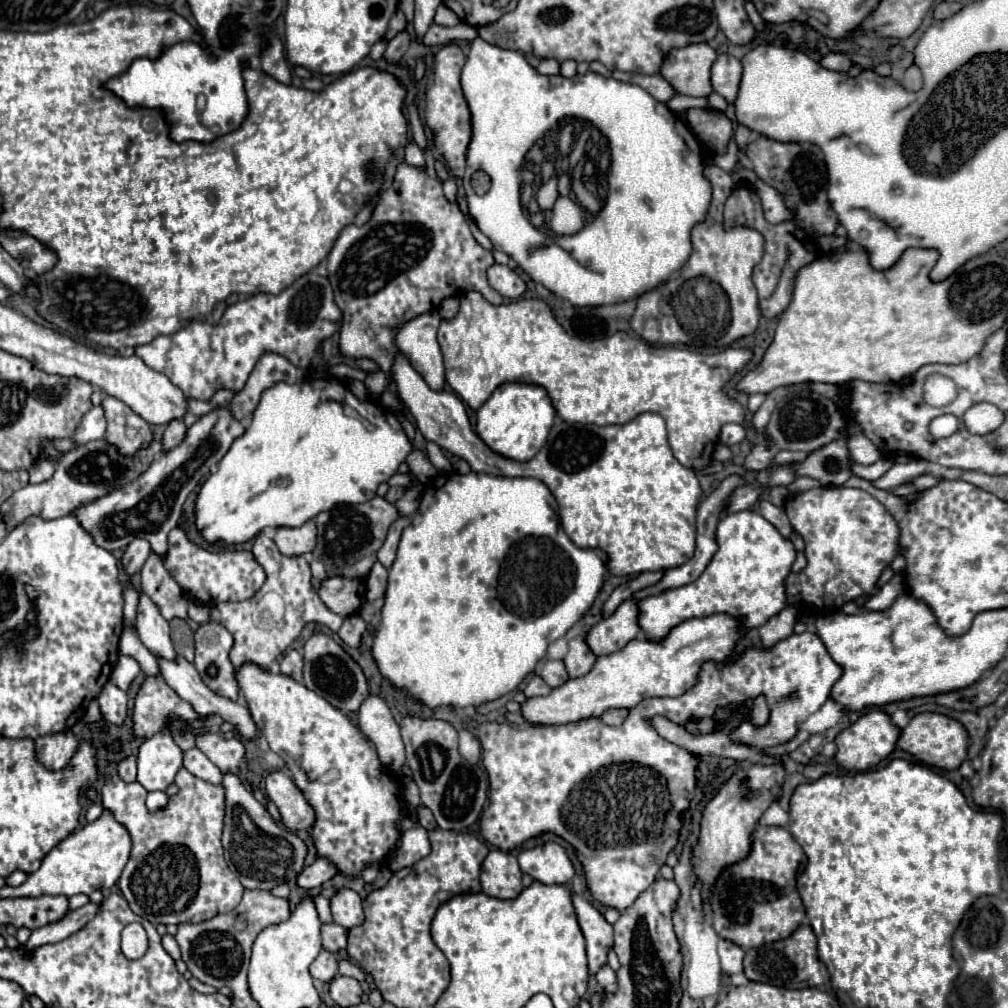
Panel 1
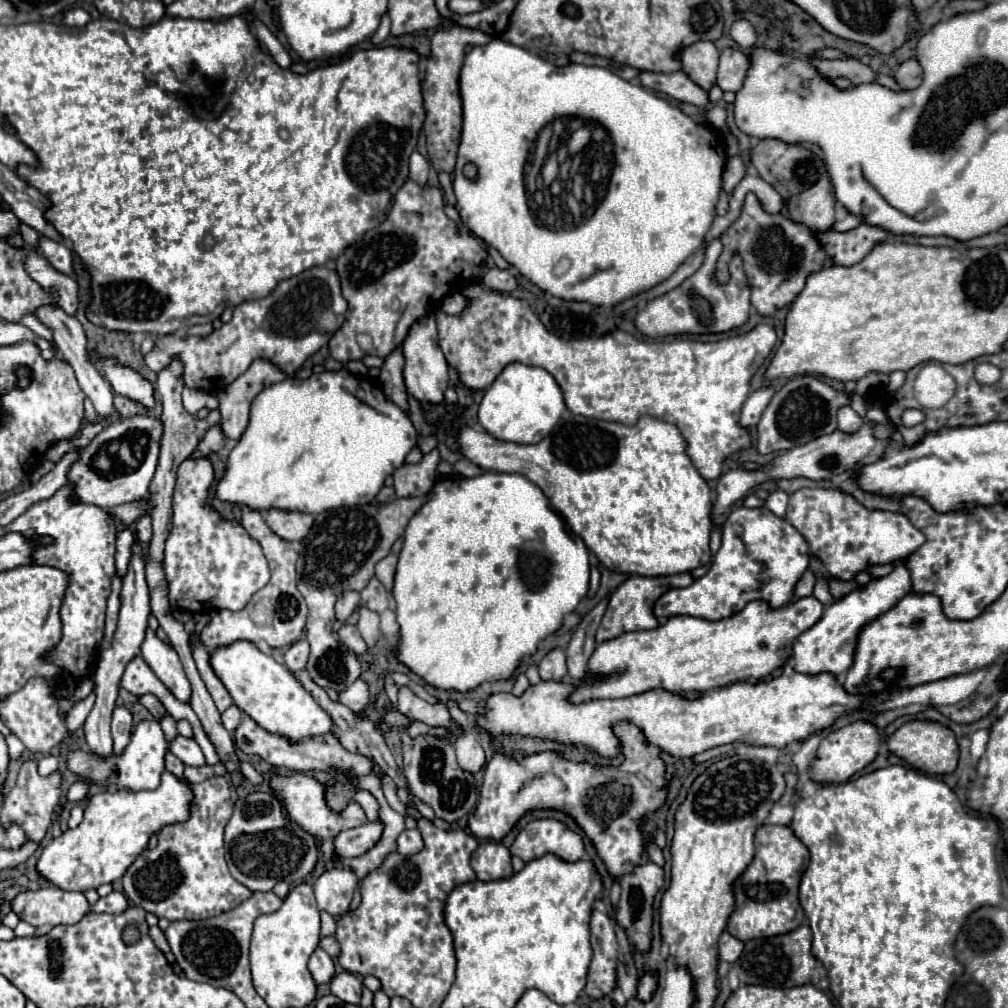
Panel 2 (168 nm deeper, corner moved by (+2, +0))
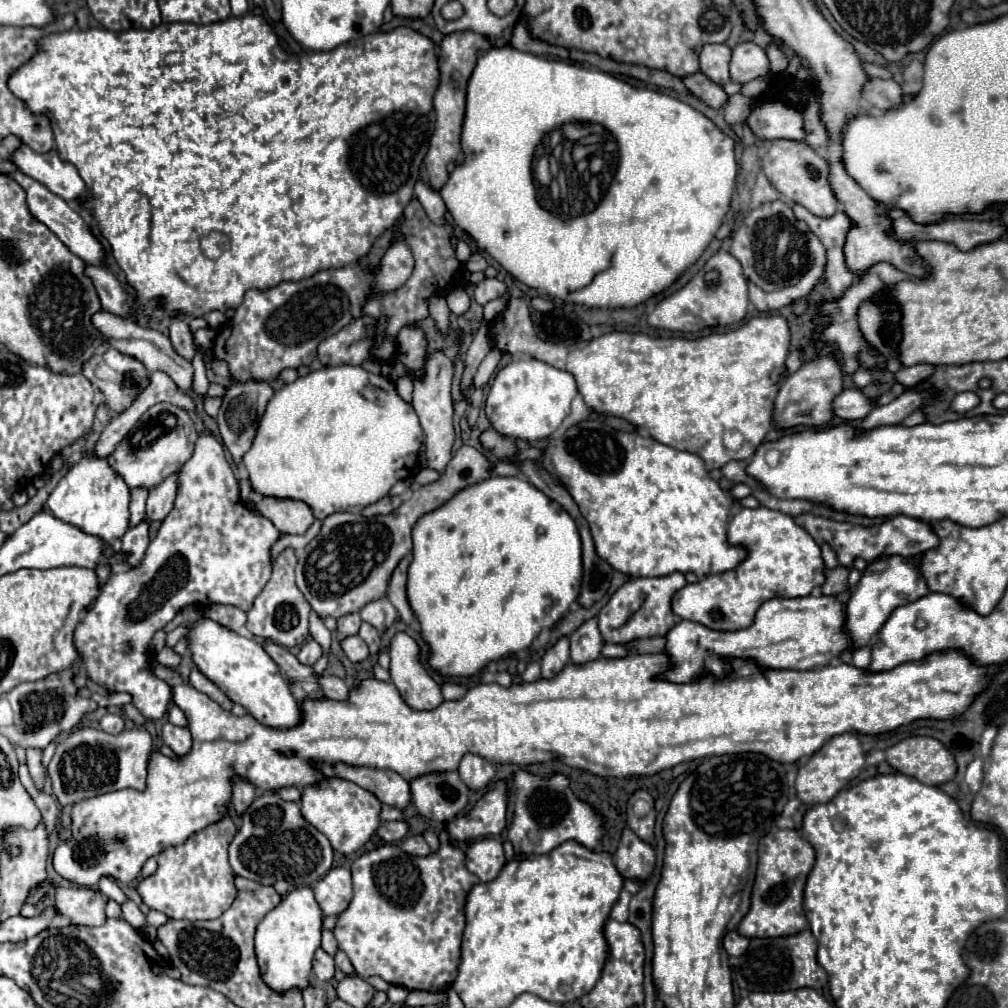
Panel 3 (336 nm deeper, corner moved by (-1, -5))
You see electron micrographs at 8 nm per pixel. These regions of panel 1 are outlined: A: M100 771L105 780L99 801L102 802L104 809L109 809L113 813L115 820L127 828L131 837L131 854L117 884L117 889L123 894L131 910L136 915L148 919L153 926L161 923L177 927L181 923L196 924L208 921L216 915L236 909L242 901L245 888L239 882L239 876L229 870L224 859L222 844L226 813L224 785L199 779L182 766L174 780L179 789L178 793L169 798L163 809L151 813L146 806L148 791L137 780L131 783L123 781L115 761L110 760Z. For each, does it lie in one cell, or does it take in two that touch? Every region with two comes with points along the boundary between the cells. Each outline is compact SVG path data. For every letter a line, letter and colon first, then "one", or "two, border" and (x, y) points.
A: one

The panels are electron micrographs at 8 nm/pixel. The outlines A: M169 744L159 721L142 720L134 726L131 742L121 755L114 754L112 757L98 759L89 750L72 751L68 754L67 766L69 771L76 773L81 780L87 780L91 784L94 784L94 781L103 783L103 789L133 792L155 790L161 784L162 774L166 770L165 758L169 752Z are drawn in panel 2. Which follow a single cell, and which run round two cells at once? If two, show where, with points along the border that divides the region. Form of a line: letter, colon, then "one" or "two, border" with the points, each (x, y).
A: one

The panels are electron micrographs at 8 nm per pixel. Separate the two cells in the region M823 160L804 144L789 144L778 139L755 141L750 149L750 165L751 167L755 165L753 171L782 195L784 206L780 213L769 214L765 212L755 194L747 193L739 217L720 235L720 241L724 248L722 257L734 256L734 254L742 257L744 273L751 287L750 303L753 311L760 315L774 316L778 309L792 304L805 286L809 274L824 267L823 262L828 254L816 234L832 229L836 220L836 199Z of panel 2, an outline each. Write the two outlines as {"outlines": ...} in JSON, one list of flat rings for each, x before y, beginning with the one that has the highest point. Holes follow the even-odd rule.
{"outlines":[[[778,139,755,141,750,149,750,165,755,165,753,171,782,195,784,206,780,214,795,223,802,223,816,234,832,229,836,220,836,199,823,160,804,144,789,144]],[[752,192,747,193,739,217,720,235,720,241,724,248,722,257,734,254,742,257,744,273,751,287,750,303,753,311,763,316,774,316,778,309,792,304,805,286,809,274,822,269,823,262,828,257,814,231,802,223,786,219,780,213,773,215,765,212,757,196]]]}

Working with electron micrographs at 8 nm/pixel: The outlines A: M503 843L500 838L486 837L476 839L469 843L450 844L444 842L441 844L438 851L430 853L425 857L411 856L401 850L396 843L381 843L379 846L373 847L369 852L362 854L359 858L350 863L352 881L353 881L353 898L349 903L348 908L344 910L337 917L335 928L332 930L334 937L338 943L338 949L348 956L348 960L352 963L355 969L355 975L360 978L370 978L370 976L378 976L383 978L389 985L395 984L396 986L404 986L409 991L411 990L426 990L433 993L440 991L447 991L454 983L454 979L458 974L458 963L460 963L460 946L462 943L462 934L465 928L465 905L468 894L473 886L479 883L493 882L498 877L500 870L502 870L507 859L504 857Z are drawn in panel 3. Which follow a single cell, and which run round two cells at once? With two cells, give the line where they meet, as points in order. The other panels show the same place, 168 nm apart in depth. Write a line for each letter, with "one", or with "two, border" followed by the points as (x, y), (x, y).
A: two, border (458, 844), (463, 852), (465, 865), (480, 882)

